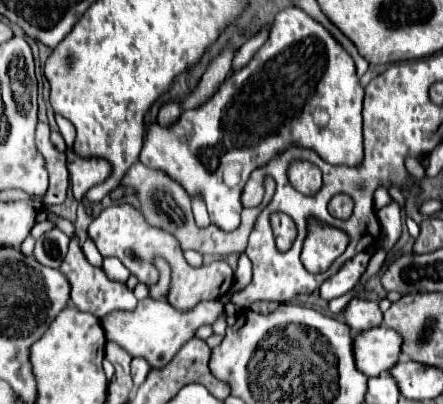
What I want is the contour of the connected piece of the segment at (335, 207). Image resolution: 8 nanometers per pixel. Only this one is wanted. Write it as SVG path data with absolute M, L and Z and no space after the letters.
M339 193L329 201L329 213L333 217L349 217L351 211L353 211L353 199L345 193Z

